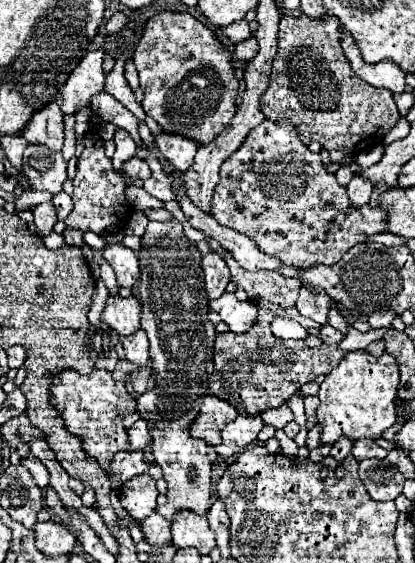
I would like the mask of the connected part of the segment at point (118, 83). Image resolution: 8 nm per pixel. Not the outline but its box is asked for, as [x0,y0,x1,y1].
[104,53,146,121]

